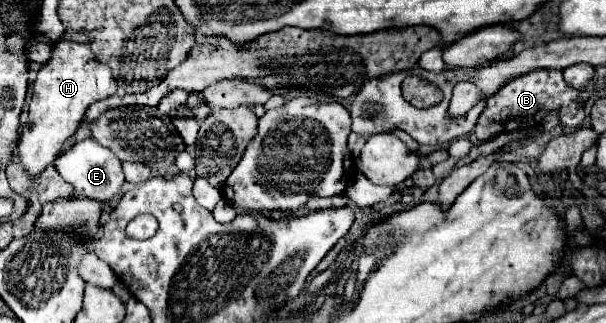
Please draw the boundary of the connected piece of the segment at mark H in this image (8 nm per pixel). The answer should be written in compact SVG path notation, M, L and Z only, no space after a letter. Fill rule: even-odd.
M65 39L57 41L53 45L51 59L39 69L33 83L29 121L17 145L17 157L29 175L37 175L41 169L53 163L73 135L73 129L77 129L87 107L95 101L115 95L115 91L117 81L111 77L111 69L93 57L93 51L87 43L73 43Z

